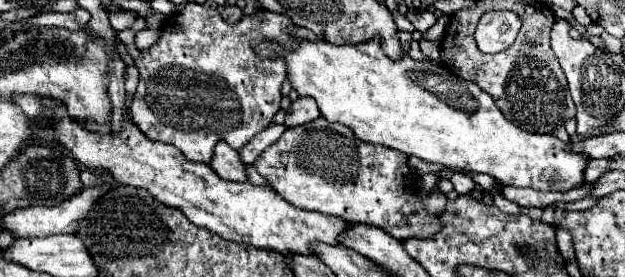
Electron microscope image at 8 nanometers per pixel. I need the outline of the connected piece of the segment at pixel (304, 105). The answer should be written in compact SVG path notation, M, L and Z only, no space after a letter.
M308 97L296 99L290 109L286 111L284 127L296 127L296 125L306 125L308 121L314 121L318 117L318 105L316 101L310 101Z

